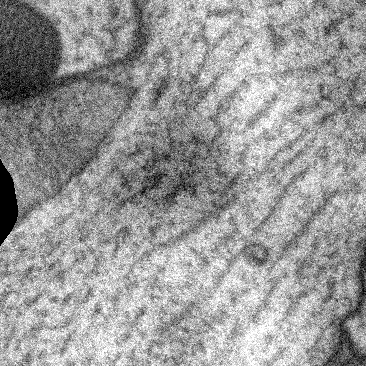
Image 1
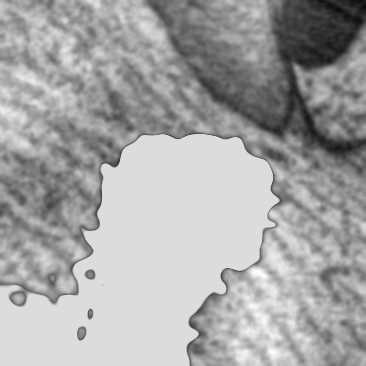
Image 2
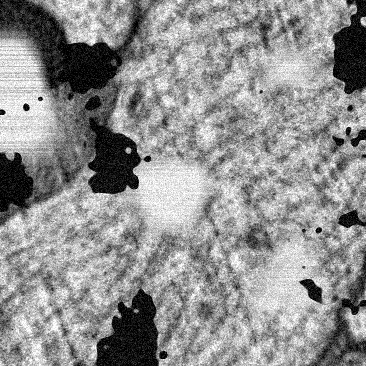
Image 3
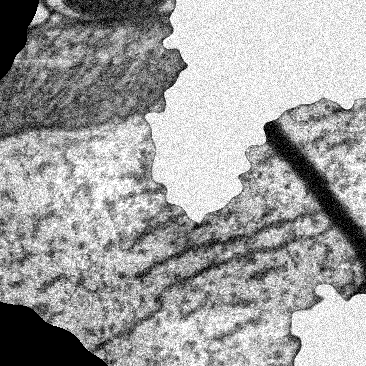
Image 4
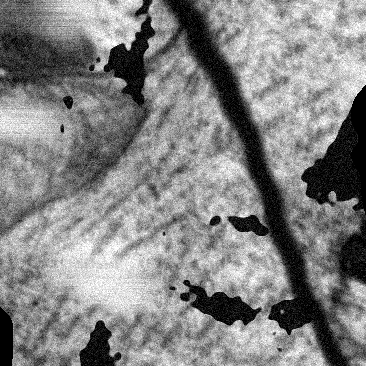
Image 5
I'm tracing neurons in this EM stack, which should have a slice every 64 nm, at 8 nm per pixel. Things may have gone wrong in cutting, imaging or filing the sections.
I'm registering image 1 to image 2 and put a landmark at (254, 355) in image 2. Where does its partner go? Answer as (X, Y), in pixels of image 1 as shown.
(363, 114)

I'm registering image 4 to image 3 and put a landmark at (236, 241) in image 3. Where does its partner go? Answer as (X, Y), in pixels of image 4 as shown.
(231, 257)

